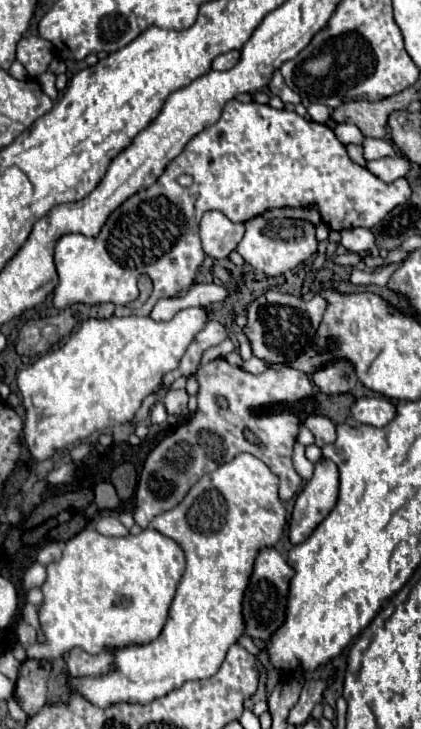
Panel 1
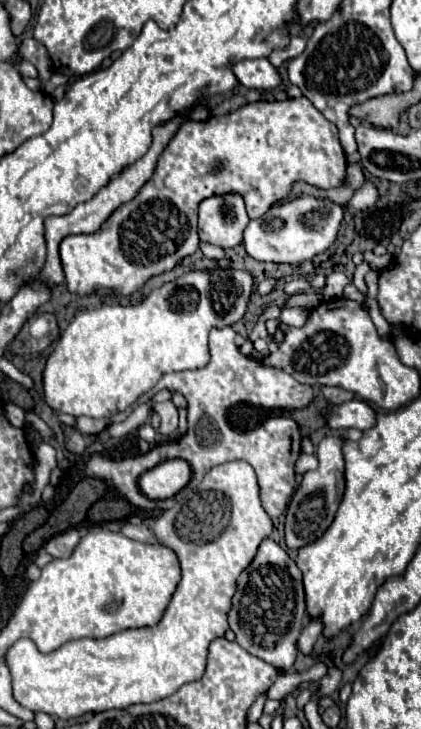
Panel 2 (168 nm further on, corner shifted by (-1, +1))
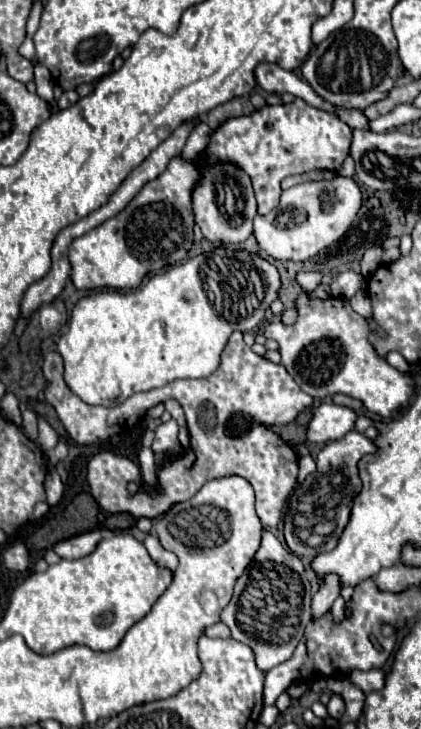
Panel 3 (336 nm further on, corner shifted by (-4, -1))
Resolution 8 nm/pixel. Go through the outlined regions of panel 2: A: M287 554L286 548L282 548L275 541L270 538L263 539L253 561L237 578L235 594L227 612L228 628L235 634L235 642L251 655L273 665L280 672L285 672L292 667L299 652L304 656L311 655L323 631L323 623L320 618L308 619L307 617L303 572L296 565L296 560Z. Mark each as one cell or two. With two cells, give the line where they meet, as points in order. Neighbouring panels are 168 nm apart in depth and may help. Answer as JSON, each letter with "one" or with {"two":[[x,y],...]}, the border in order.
{"A":{"two":[[307,618],[296,640],[299,651]]}}

